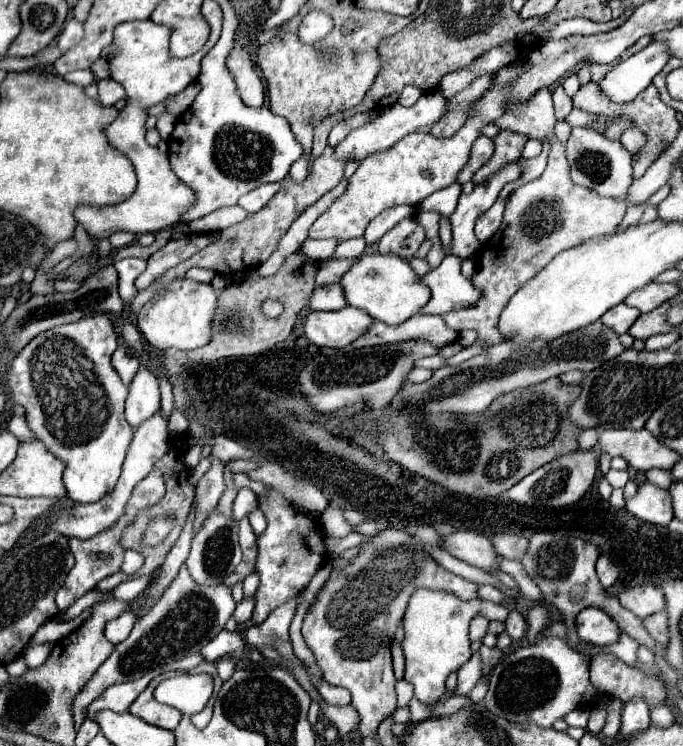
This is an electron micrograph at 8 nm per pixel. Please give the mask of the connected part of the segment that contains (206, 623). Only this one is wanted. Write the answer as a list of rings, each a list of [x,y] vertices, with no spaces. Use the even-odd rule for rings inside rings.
[[[182,566],[176,580],[166,588],[162,598],[142,616],[136,620],[132,634],[120,642],[114,650],[114,654],[96,670],[96,674],[88,680],[88,684],[82,688],[82,692],[76,694],[72,702],[72,716],[74,716],[74,728],[78,730],[84,722],[84,710],[90,706],[92,700],[96,700],[108,686],[136,680],[152,670],[162,668],[164,664],[170,664],[174,660],[180,660],[190,654],[198,654],[204,644],[220,632],[220,628],[226,626],[228,618],[232,616],[236,608],[236,602],[232,598],[232,590],[228,586],[222,588],[204,588],[188,576],[188,570]]]

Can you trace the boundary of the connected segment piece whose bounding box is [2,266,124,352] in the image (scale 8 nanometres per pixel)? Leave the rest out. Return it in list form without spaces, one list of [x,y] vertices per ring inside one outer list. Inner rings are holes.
[[[104,266],[100,268],[96,274],[92,274],[90,278],[84,280],[84,284],[76,290],[76,292],[68,292],[68,294],[48,294],[48,296],[32,296],[26,304],[18,306],[10,318],[6,320],[6,324],[2,326],[2,334],[6,336],[6,344],[10,350],[18,352],[22,350],[34,336],[38,336],[40,332],[46,332],[54,326],[60,324],[68,324],[68,322],[76,322],[86,314],[94,314],[94,312],[108,312],[108,314],[120,314],[124,304],[118,296],[118,274],[114,270],[114,266]]]

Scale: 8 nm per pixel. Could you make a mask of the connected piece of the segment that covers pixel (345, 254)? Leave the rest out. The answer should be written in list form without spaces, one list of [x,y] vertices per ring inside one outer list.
[[[360,238],[360,240],[348,240],[348,242],[342,242],[336,246],[334,254],[330,256],[330,260],[338,260],[338,258],[360,258],[360,254],[364,252],[366,248],[366,242]]]

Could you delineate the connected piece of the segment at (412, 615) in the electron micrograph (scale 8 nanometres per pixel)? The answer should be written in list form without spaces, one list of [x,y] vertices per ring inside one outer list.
[[[418,588],[408,604],[404,616],[404,642],[402,650],[406,656],[406,674],[404,680],[414,686],[414,694],[422,704],[436,704],[446,692],[446,678],[466,664],[472,656],[469,640],[470,620],[476,614],[486,614],[496,620],[502,610],[502,620],[508,616],[508,608],[494,602],[472,600],[462,602],[450,592]]]

